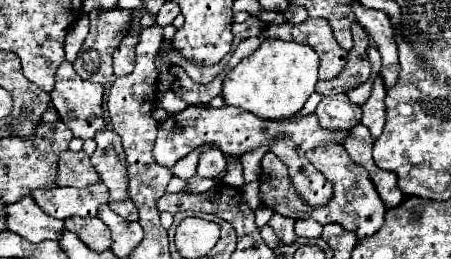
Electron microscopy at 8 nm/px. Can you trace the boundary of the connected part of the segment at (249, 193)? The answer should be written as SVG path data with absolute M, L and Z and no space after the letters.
M249 182L243 186L243 198L247 200L247 204L255 210L259 204L261 204L261 198L259 198L259 182Z

